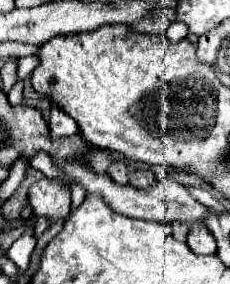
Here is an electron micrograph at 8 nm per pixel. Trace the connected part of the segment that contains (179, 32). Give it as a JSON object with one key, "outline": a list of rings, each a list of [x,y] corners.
{"outline":[[[175,21],[169,25],[167,35],[169,35],[169,41],[181,41],[183,37],[187,37],[187,25],[181,21]]]}

